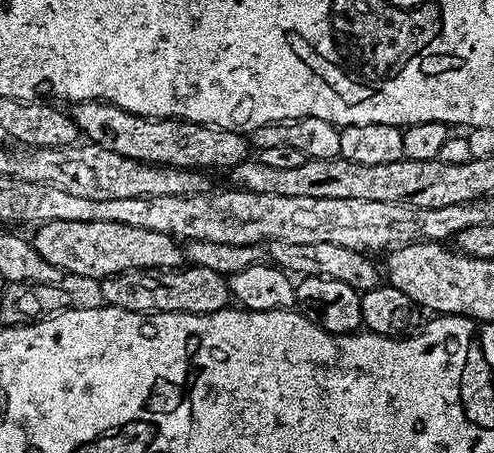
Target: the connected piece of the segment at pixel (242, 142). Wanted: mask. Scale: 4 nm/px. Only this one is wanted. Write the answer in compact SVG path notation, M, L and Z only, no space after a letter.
M103 99L72 103L70 114L87 142L157 167L187 167L208 173L211 167L230 169L250 155L249 140L239 131L207 127L204 123L191 123L185 119L147 119Z

